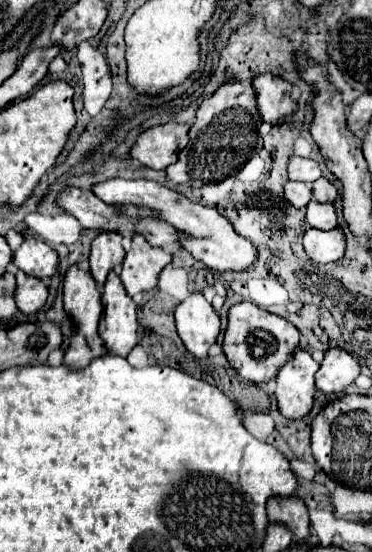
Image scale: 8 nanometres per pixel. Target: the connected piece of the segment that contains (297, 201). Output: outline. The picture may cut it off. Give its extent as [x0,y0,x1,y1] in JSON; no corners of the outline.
[284,181,312,209]

